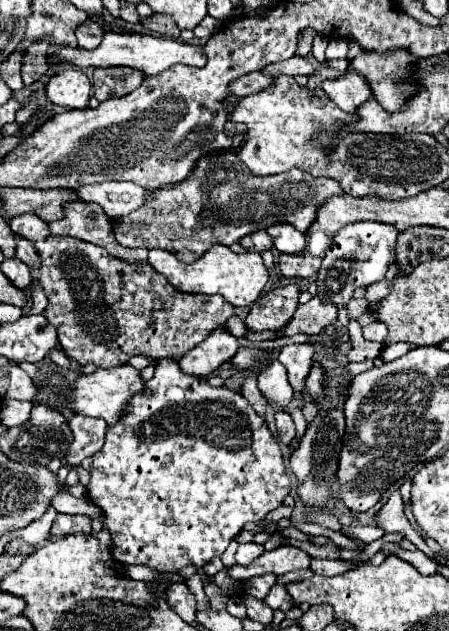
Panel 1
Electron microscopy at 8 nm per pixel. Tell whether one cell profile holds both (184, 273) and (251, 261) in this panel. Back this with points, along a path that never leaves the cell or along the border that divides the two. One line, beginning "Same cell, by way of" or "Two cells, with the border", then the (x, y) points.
Same cell, by way of (214, 273)

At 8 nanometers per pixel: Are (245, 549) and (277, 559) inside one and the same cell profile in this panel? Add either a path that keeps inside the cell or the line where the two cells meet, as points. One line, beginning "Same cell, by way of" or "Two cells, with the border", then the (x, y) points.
Two cells, with the border (237, 563), (242, 566), (249, 566), (252, 562), (254, 562), (256, 558), (259, 558), (259, 555), (262, 555), (265, 552)

